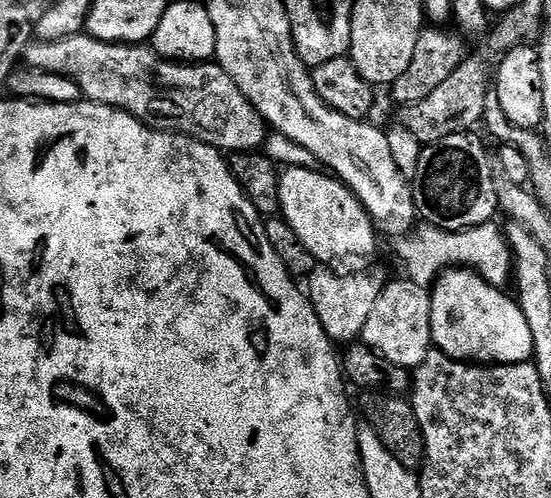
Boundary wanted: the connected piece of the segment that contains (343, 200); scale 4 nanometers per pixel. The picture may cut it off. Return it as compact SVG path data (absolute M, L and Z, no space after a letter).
M288 167L279 176L282 218L301 237L305 249L323 265L336 265L346 259L367 259L375 251L376 228L361 201L330 173L322 170Z

